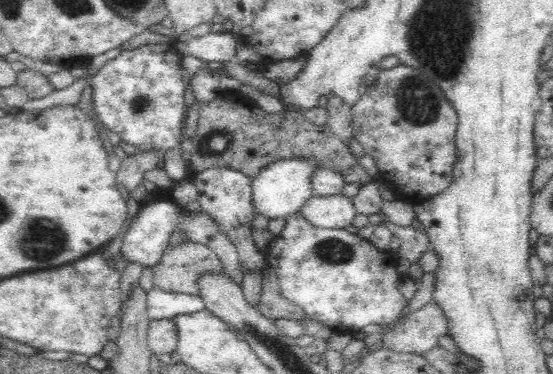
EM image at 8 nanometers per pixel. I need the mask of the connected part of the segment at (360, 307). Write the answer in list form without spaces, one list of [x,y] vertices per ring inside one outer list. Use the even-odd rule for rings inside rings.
[[[300,211],[284,219],[283,229],[273,238],[265,253],[266,263],[274,269],[279,292],[285,299],[305,310],[312,320],[324,323],[337,332],[357,332],[370,323],[387,325],[401,313],[407,299],[397,287],[403,275],[397,271],[398,258],[395,255],[389,251],[379,251],[371,241],[353,235],[345,228],[317,227],[309,223]]]

